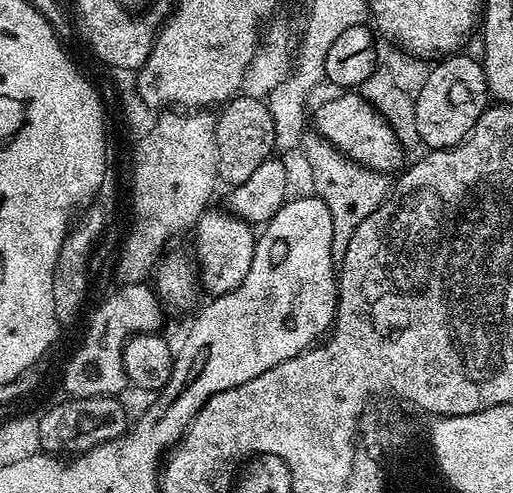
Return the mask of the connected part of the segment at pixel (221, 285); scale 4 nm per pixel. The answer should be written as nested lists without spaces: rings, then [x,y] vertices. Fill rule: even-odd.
[[[208,209],[193,227],[195,233],[195,258],[197,263],[197,278],[208,295],[228,294],[235,290],[245,280],[249,266],[253,264],[253,252],[257,239],[252,223],[244,222],[230,213]]]

